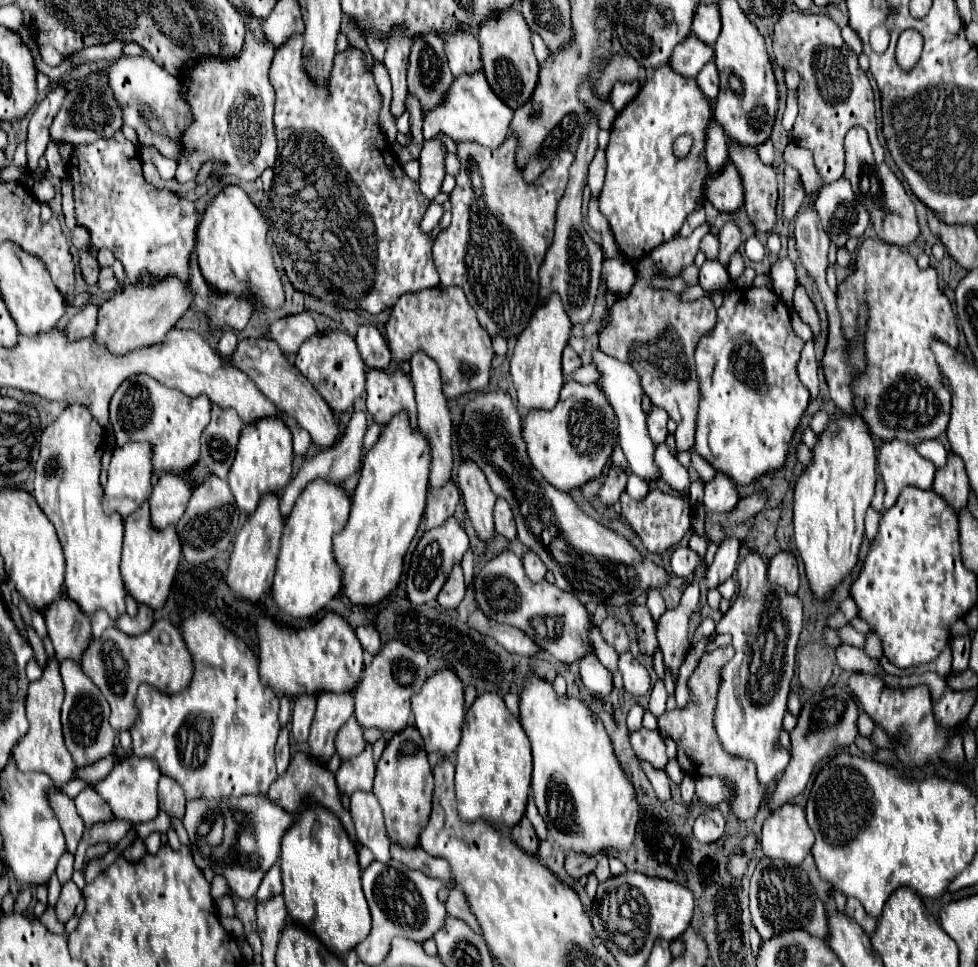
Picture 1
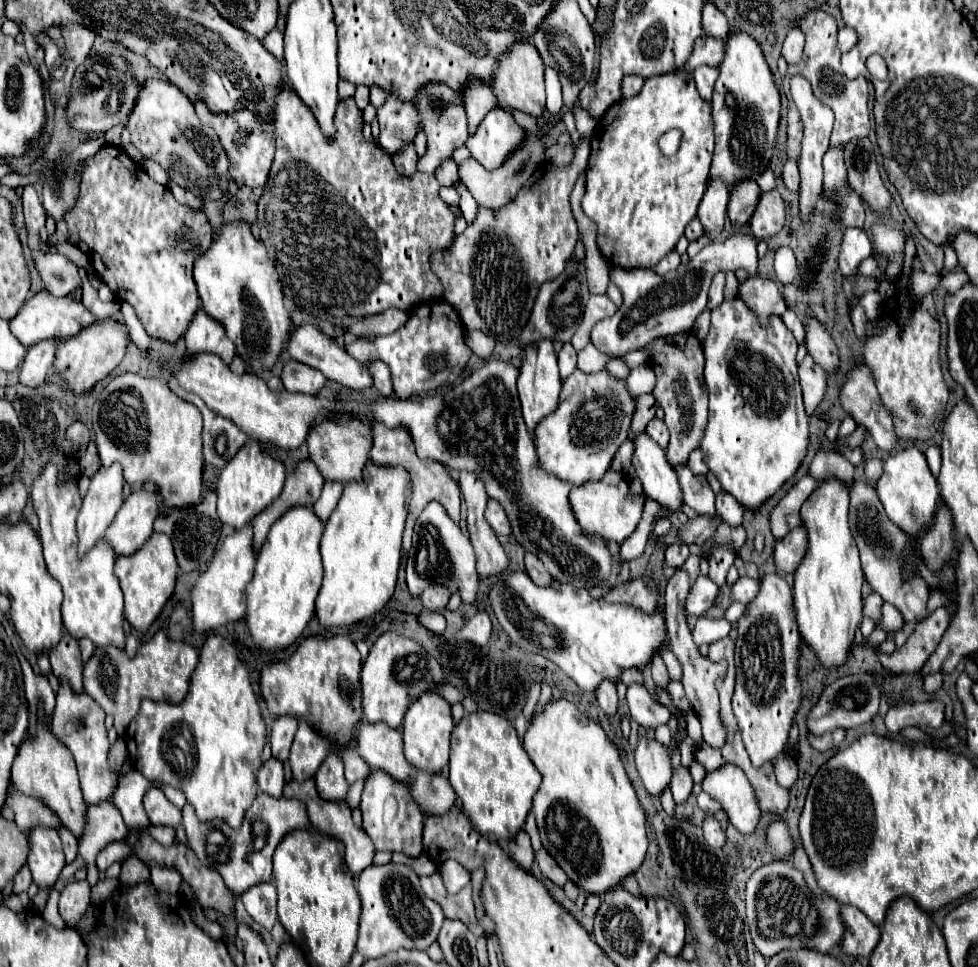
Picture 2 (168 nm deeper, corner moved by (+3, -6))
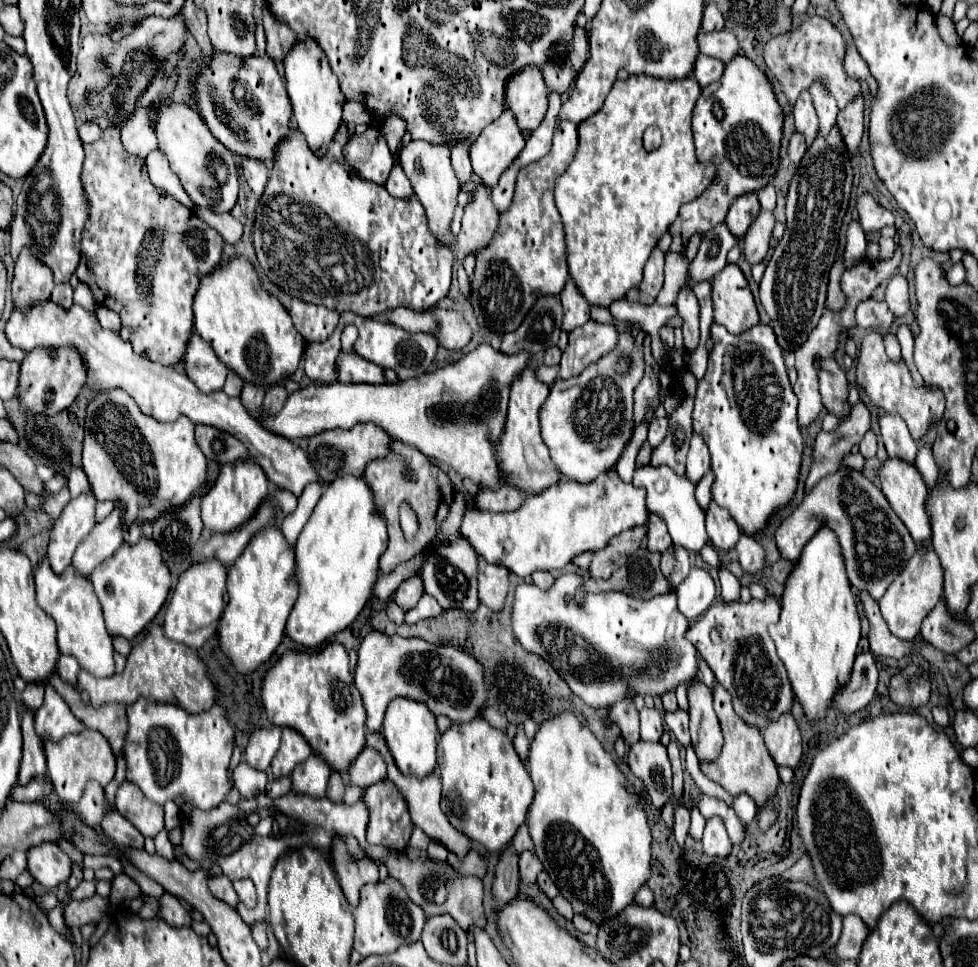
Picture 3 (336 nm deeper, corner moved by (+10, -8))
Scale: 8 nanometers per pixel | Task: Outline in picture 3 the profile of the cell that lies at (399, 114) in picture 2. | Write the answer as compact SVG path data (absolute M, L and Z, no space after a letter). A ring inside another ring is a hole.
M369 128L363 136L351 136L343 154L361 176L377 184L385 184L393 168L393 154L381 128Z

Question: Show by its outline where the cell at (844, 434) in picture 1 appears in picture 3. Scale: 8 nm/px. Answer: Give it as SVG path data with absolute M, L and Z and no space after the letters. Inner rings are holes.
M821 526L803 548L799 562L787 576L781 596L781 620L771 626L777 654L789 672L793 692L809 720L819 720L831 706L833 692L845 684L861 640L861 616L845 572L845 556L829 526Z

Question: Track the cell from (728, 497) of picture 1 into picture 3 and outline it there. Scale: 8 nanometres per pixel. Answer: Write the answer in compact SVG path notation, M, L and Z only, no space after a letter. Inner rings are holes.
M711 502L707 508L707 534L717 548L731 550L737 544L741 532L735 520L729 516L729 512Z

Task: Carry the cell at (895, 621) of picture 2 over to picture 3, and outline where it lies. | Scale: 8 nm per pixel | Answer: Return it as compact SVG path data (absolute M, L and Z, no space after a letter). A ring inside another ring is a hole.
M919 546L919 552L913 558L913 562L909 562L909 568L905 568L905 572L901 572L901 576L897 576L897 580L893 580L893 584L887 588L885 596L881 598L881 602L879 602L881 614L893 634L903 640L907 640L907 638L911 640L919 634L923 620L935 608L941 594L943 594L943 572L941 572L939 558L933 550L925 552Z

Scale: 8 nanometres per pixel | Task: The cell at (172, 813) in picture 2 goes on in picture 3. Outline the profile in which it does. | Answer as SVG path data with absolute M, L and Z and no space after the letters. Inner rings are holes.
M129 780L121 784L115 796L115 806L117 812L125 816L137 830L141 830L143 836L157 836L161 830L165 830L163 806L147 800L143 792Z

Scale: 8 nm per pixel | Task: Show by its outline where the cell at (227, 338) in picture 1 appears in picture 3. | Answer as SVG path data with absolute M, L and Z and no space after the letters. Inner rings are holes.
M229 370L227 382L223 386L223 392L227 392L229 396L239 396L241 394L241 388L243 388L243 380L233 370Z

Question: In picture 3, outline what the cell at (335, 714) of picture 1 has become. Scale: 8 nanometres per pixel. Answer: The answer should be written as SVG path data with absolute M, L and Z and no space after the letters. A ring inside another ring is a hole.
M283 728L283 738L281 738L281 748L277 756L273 758L271 770L275 778L289 776L297 764L303 764L305 758L311 754L311 746L305 742L305 738L293 730L293 728Z

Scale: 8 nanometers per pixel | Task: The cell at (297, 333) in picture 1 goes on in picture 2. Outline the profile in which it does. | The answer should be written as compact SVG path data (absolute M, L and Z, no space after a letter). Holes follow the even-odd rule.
M304 324L302 328L292 330L292 336L288 340L288 352L294 360L320 370L328 380L336 380L338 384L344 384L352 390L364 390L364 388L372 386L370 370L364 364L360 364L358 360L354 360L350 354L346 354L346 350L342 346L338 346L336 340L332 340L328 334L316 330L310 324Z

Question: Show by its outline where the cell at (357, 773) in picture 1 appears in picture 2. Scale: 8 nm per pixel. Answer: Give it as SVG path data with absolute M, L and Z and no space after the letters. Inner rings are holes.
M330 752L326 756L326 760L316 770L314 780L316 780L316 790L318 790L320 798L334 800L334 802L340 802L346 798L348 782L344 778L344 764L338 754Z

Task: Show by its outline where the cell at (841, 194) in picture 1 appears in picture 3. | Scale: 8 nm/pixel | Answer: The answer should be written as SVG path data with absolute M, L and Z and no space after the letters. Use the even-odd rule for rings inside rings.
M813 84L809 88L811 96L813 96L813 102L815 102L815 110L817 110L817 116L819 116L819 128L821 128L821 136L827 138L829 132L833 130L833 124L837 120L837 114L839 114L839 108L837 104L833 104L833 98L829 96L829 92L825 92L825 88L821 84Z

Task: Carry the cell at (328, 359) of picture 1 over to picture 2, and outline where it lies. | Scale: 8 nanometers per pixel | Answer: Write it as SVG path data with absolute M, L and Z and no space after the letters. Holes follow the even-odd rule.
M294 360L284 364L280 378L288 392L306 392L306 394L318 394L326 382L326 378L318 370L312 370L306 364Z

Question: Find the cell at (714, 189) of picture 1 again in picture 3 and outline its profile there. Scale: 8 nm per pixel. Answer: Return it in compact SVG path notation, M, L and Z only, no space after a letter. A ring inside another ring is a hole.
M749 192L749 194L743 194L739 196L731 208L729 208L729 214L727 214L727 226L729 230L735 234L735 236L743 236L751 224L751 220L755 220L757 212L761 210L759 206L759 200L757 200L757 194Z

